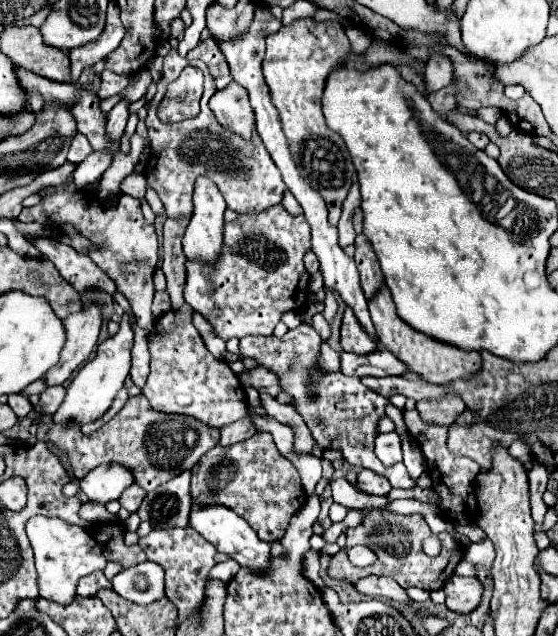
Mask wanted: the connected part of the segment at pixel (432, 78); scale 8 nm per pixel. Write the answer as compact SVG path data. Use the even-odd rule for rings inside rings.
M436 55L430 59L430 63L426 65L424 71L424 81L428 91L438 91L446 85L452 83L452 63L448 59L444 59L440 55L440 59L436 59Z

